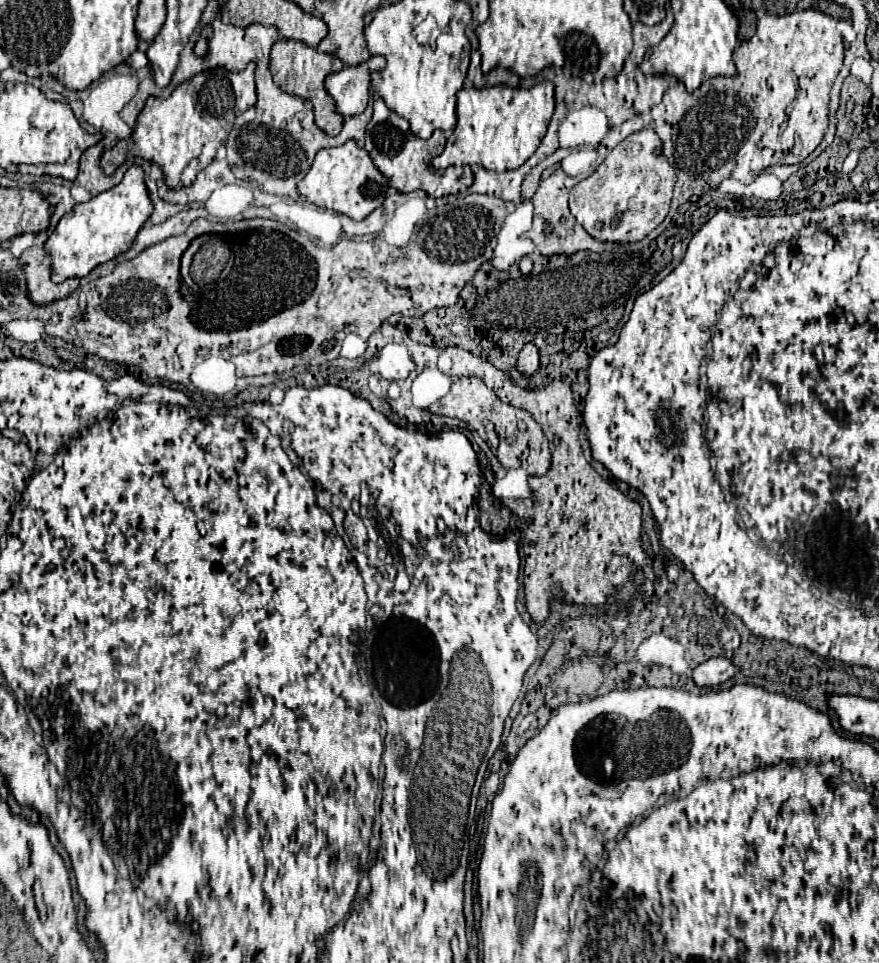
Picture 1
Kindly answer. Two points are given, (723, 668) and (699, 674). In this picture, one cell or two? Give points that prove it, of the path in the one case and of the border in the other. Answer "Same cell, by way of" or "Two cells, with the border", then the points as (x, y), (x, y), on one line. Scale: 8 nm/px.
Same cell, by way of (709, 668)

